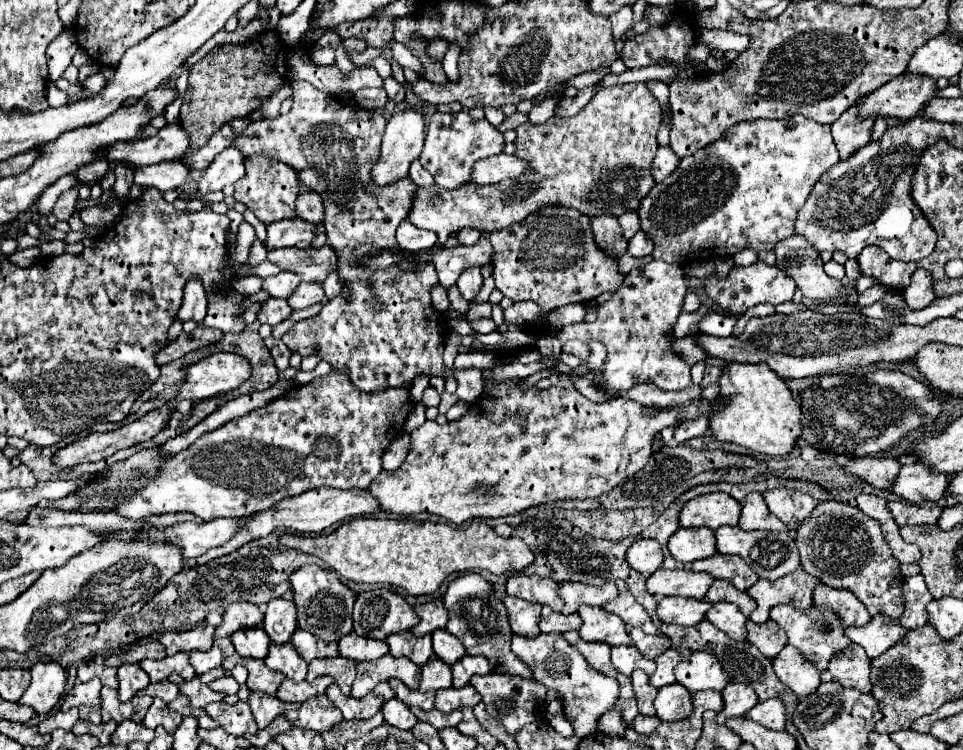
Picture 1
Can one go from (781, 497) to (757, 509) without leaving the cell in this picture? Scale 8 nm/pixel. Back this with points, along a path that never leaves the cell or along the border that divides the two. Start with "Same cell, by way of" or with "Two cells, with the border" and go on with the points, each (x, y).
Two cells, with the border (763, 495), (769, 512), (781, 520), (783, 524), (786, 524), (786, 527), (790, 528), (791, 532)

